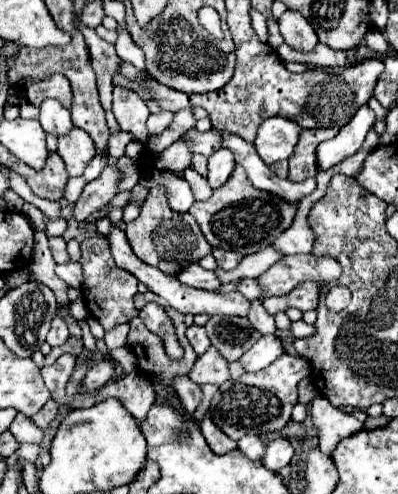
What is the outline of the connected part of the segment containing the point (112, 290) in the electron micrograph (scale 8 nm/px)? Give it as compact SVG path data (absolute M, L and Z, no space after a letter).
M90 237L90 239L84 239L80 243L80 249L82 249L82 257L80 257L80 265L82 265L82 271L84 271L84 285L82 285L82 295L84 295L84 301L86 301L86 307L88 307L88 313L100 321L100 325L108 331L120 323L128 323L132 317L138 315L132 299L136 295L136 287L138 287L138 279L116 267L114 259L112 259L112 253L110 253L110 243L108 239L104 237Z

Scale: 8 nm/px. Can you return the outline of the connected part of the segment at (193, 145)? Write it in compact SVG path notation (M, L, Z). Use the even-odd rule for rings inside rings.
M190 129L184 137L186 137L192 153L202 153L206 157L212 155L214 151L218 151L222 147L222 135L216 129L210 129L206 133L200 133L196 129Z

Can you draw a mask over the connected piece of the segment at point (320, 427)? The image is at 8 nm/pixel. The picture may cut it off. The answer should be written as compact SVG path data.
M314 399L310 411L312 411L312 423L320 437L320 451L328 457L334 453L336 445L342 439L362 429L362 423L354 415L334 409L326 399Z

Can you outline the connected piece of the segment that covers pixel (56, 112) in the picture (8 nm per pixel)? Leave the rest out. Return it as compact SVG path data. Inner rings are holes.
M48 99L40 105L40 125L46 133L54 135L54 137L62 137L68 135L72 131L72 119L70 119L70 111L64 109L58 101Z

